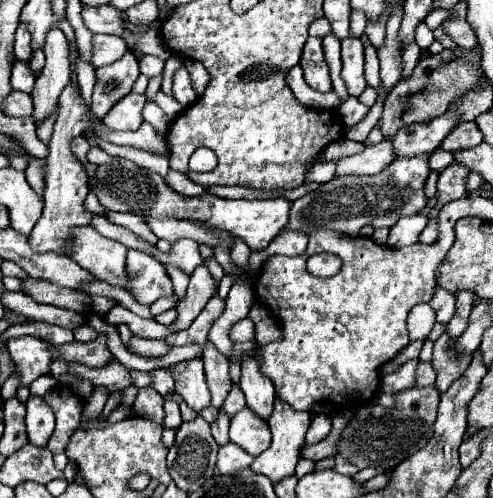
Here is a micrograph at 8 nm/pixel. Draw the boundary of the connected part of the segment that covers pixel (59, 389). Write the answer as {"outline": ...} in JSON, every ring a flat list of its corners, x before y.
{"outline":[[55,386,51,392,43,396,43,400,53,410,55,420,57,420,57,426,47,444,47,448,53,454,57,454,65,450,71,434,79,426,83,402,79,402,79,396,73,394,73,390,67,390,65,386]]}

